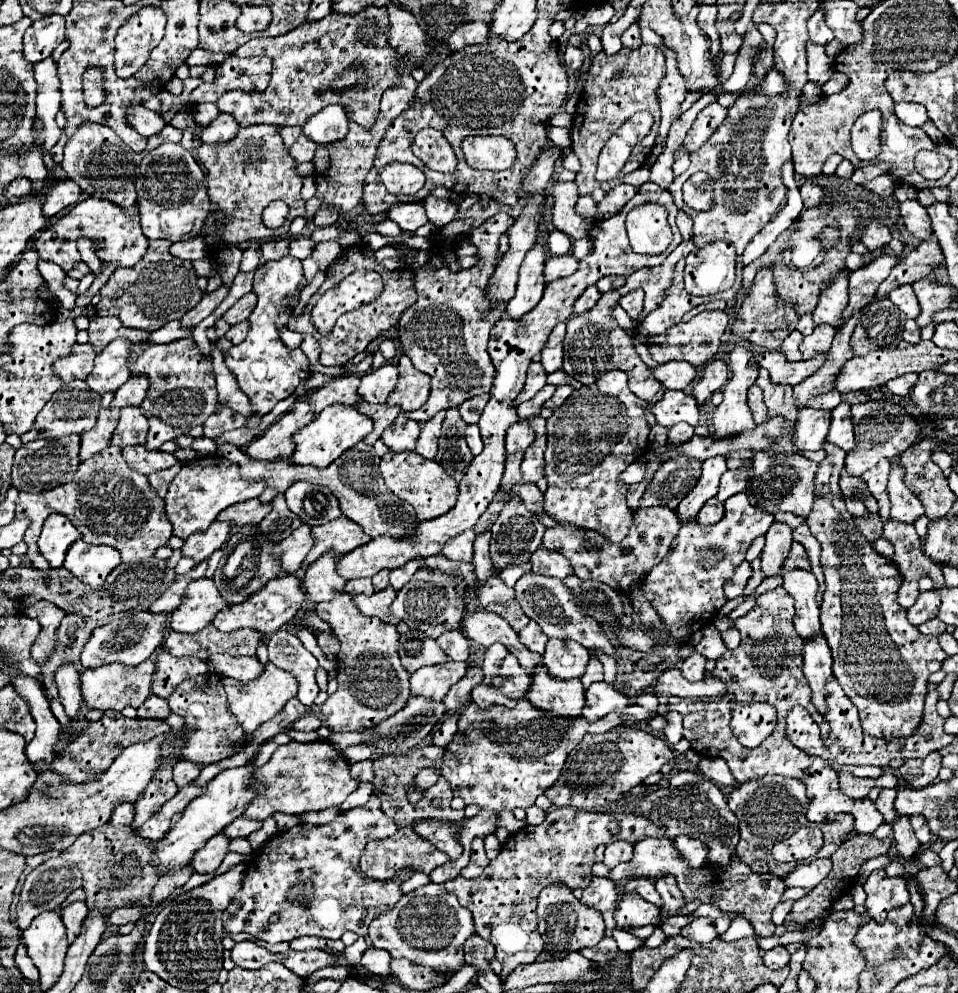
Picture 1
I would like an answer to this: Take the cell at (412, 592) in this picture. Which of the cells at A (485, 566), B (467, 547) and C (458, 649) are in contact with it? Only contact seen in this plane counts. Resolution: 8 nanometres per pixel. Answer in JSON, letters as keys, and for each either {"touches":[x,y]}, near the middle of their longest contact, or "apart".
{"A":{"touches":[473,571]},"B":{"touches":[454,559]},"C":{"touches":[446,630]}}

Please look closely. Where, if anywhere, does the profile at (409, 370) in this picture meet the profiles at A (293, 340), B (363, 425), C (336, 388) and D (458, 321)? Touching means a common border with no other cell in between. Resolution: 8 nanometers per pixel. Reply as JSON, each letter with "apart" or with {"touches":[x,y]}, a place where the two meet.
{"A":"apart","B":"apart","C":"apart","D":{"touches":[423,372]}}

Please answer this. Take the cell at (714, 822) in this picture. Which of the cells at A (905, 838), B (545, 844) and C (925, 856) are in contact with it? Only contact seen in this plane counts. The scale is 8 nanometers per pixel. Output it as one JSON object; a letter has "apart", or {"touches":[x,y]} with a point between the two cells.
{"A":"apart","B":{"touches":[655,822]},"C":"apart"}

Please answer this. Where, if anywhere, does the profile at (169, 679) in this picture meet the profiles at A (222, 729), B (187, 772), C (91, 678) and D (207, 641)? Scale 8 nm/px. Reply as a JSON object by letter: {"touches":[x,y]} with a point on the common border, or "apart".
{"A":{"touches":[185,680]},"B":"apart","C":{"touches":[153,674]},"D":{"touches":[183,656]}}

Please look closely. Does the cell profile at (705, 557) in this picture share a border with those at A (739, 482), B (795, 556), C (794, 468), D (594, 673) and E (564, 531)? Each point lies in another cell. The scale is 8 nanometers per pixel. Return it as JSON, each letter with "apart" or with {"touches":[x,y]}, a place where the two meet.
{"A":{"touches":[735,494]},"B":"apart","C":{"touches":[764,510]},"D":"apart","E":{"touches":[664,556]}}

